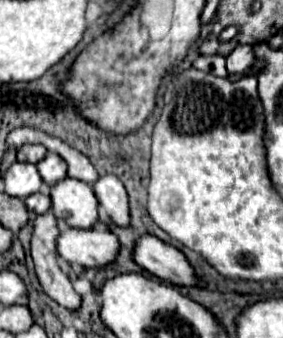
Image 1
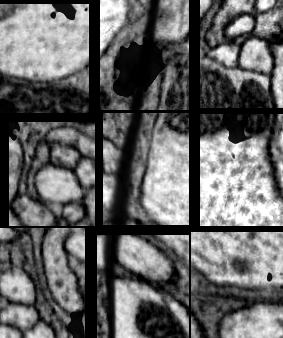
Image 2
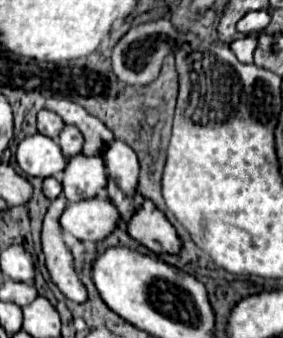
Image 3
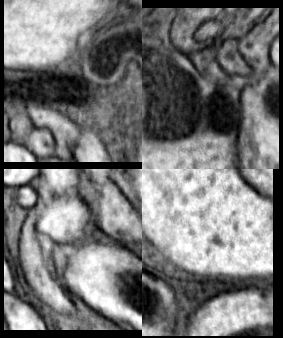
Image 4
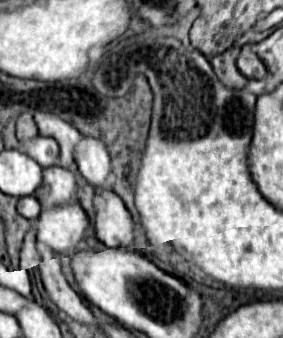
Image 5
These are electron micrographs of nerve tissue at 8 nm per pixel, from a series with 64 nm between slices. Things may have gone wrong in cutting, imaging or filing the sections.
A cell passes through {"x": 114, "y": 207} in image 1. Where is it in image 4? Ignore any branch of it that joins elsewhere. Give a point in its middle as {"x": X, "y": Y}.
{"x": 90, "y": 154}

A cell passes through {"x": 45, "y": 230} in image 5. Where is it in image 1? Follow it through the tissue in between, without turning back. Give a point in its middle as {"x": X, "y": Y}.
{"x": 89, "y": 248}

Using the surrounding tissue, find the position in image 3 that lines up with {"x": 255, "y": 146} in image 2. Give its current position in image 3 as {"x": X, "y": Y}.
{"x": 265, "y": 136}

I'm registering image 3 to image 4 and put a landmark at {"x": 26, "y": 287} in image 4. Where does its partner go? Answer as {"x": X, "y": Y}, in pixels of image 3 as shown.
{"x": 42, "y": 280}

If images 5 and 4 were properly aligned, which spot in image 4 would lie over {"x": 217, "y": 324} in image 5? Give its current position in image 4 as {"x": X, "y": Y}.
{"x": 187, "y": 316}

